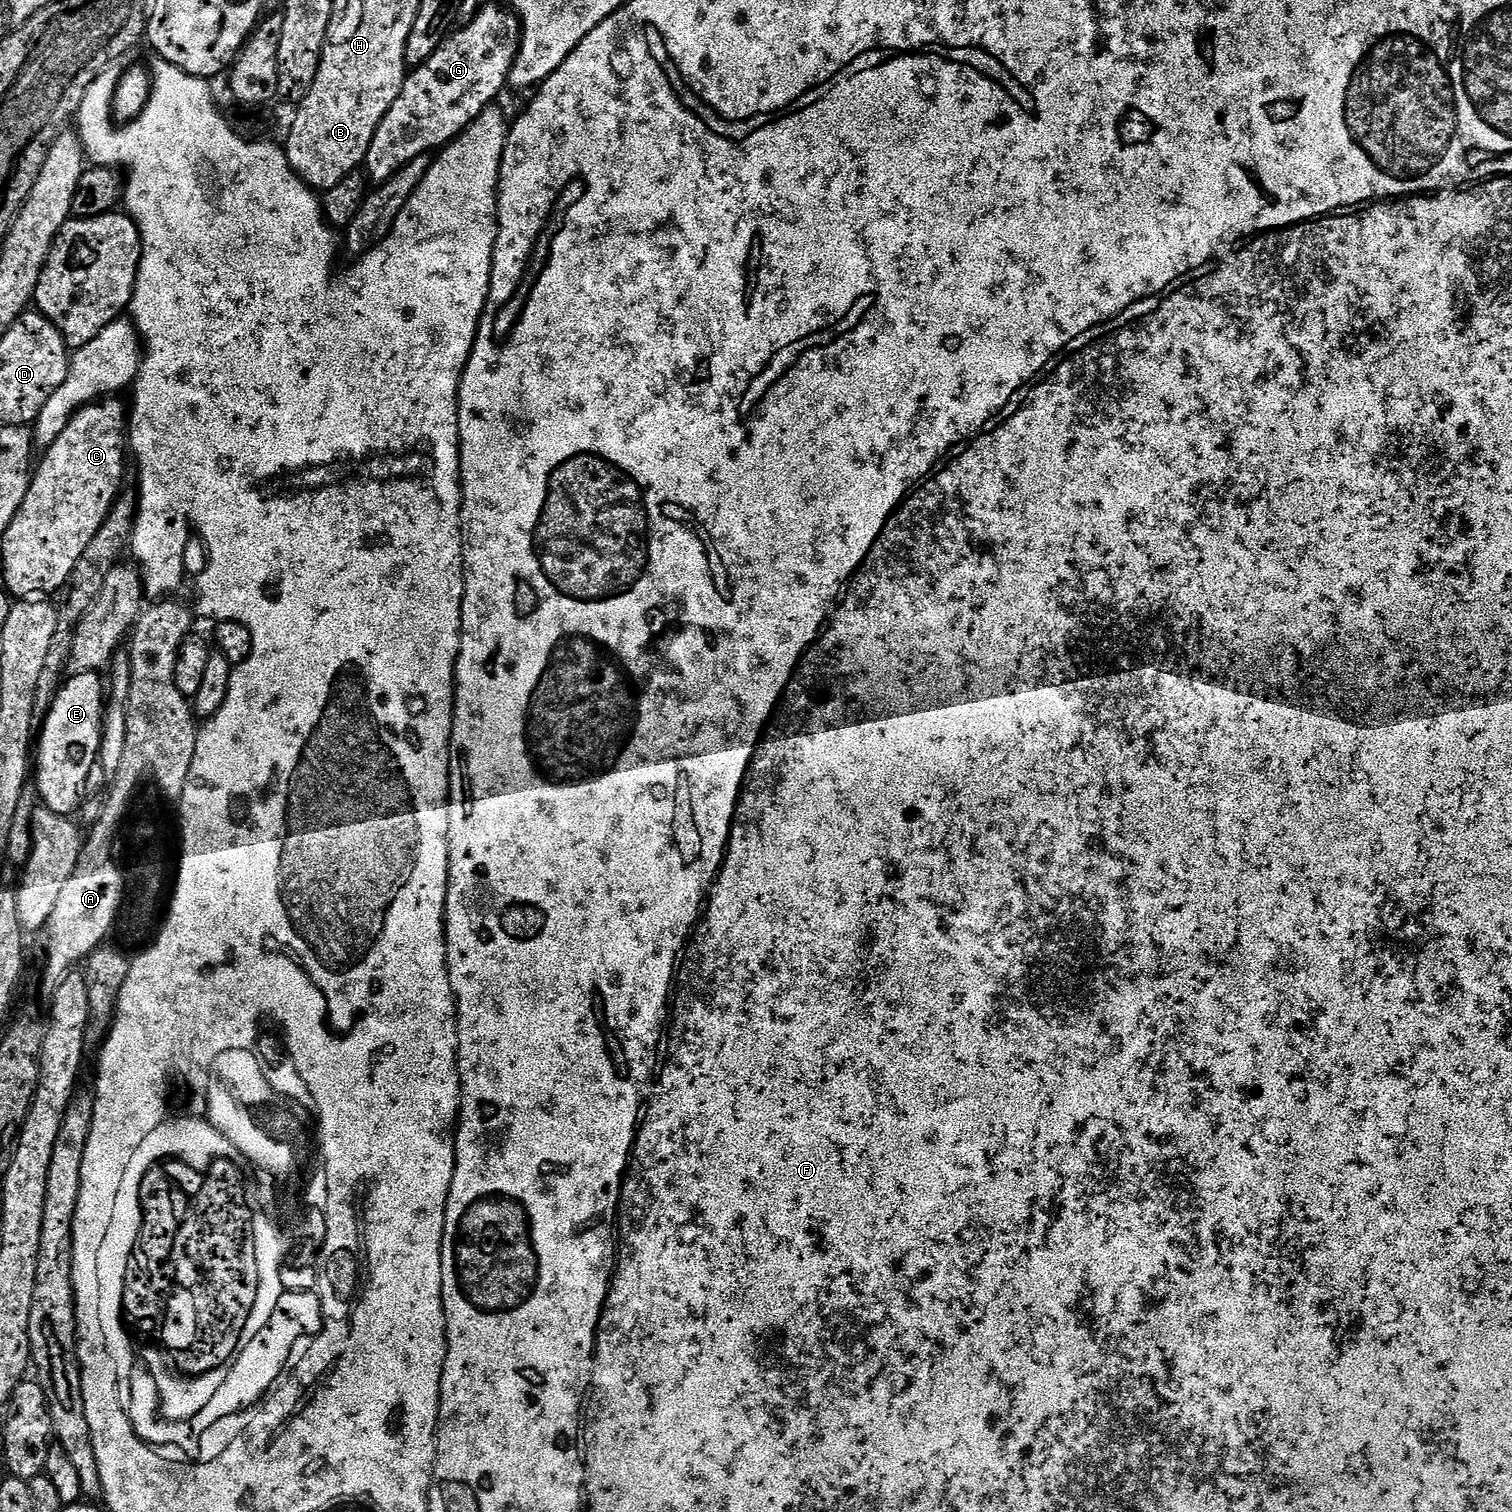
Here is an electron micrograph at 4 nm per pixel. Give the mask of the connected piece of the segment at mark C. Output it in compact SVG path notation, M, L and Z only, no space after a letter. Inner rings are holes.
M105 398L95 404L90 404L86 408L80 409L79 412L76 412L75 415L72 416L72 421L69 422L69 424L66 426L66 430L62 432L54 441L54 443L49 447L44 453L44 461L41 462L39 461L38 467L35 469L34 475L32 477L32 484L31 486L28 487L28 493L26 494L26 498L22 502L22 506L18 510L18 514L14 518L14 522L10 522L10 526L6 529L5 532L2 533L2 540L4 540L4 584L3 587L7 589L9 593L13 597L16 598L32 598L35 597L37 594L48 594L44 592L56 592L65 587L71 581L72 578L72 571L74 570L74 566L78 566L78 558L82 558L82 554L86 550L86 546L90 546L90 542L94 538L94 534L98 534L98 530L102 526L102 522L106 519L108 516L109 510L112 509L112 504L114 501L116 501L117 496L121 495L122 488L120 488L120 483L123 482L124 480L124 452L126 456L126 449L129 447L130 444L130 420L129 417L126 415L126 404L124 401L124 404L122 401L120 401L120 398Z

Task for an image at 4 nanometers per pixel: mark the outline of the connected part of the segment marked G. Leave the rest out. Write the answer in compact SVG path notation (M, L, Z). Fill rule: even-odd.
M492 2L485 3L484 7L481 8L480 11L477 12L475 16L471 17L471 19L469 19L465 24L468 24L465 26L465 28L463 28L463 26L457 27L455 31L453 31L446 39L444 39L442 46L438 46L438 50L434 50L434 54L427 62L425 62L425 64L419 65L419 67L417 67L415 70L409 71L407 73L404 85L398 94L398 98L394 102L394 106L390 106L390 110L386 110L386 114L378 126L378 130L370 142L370 150L368 151L368 159L366 161L367 175L371 177L371 179L375 181L377 185L385 184L397 170L399 170L402 166L409 164L414 158L435 153L437 150L443 149L445 146L451 144L452 141L455 140L460 133L467 130L467 128L470 127L471 124L473 124L475 120L487 110L487 108L493 107L495 100L492 99L494 99L504 87L506 89L509 87L510 83L508 81L508 75L512 73L512 67L516 62L516 55L518 55L520 52L520 46L519 43L516 42L507 44L506 41L500 40L500 32L506 31L508 24L506 21L500 20L499 6L492 4Z

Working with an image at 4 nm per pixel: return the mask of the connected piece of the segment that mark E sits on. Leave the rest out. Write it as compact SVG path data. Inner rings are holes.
M100 672L69 675L60 685L52 709L43 717L38 734L38 747L34 752L34 787L43 807L63 816L81 811L88 779L98 768L106 711L106 684L100 678Z

